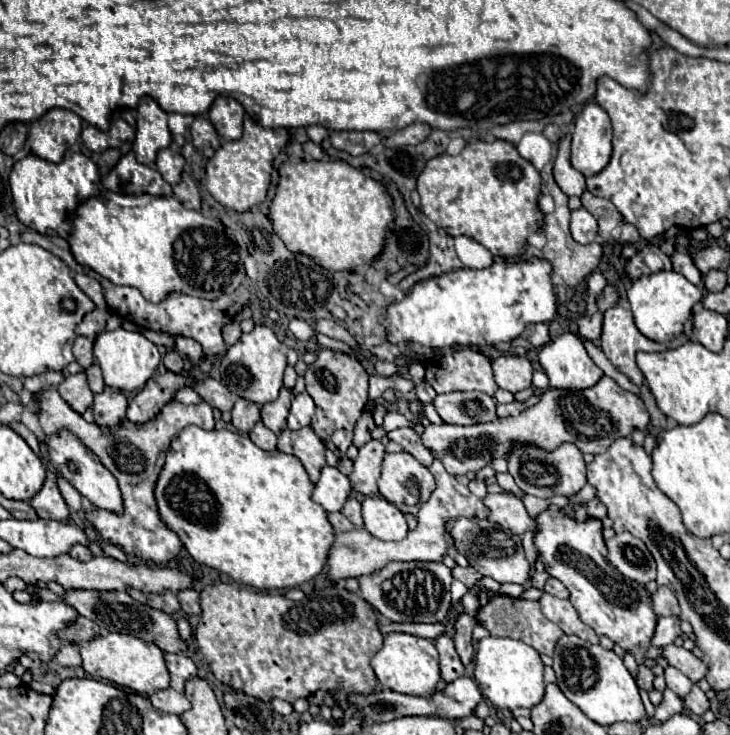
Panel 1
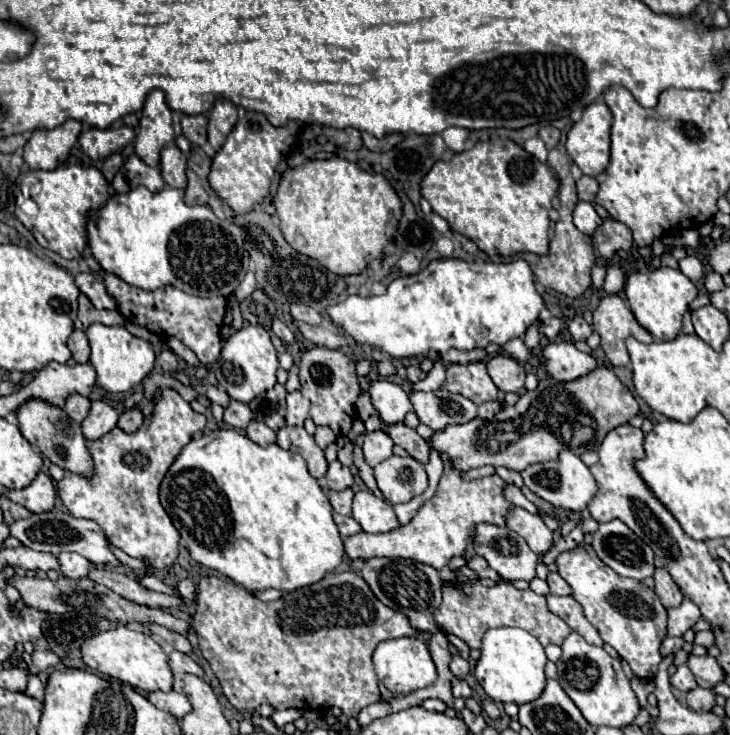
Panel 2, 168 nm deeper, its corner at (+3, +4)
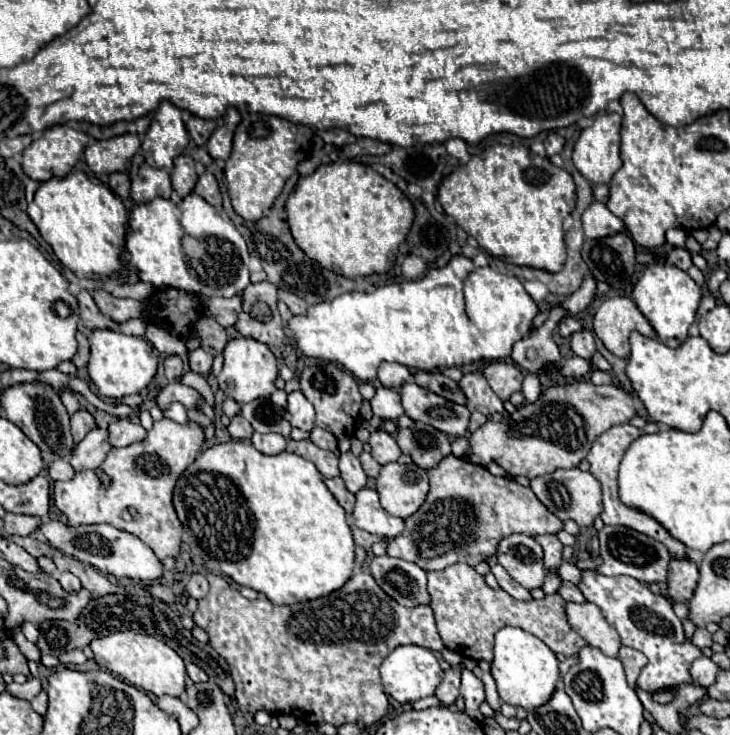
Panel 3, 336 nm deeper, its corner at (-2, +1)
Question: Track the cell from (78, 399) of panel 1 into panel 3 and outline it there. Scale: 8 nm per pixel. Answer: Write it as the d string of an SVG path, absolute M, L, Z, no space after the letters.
M79 409L71 415L71 431L75 437L75 443L79 443L91 429L95 427L95 419L87 409Z

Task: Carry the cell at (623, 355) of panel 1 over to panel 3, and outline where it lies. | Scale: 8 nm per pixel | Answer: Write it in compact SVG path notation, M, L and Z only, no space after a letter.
M609 297L605 299L595 317L593 317L595 335L605 343L605 347L621 359L627 359L629 349L629 335L631 331L639 331L645 337L655 337L655 329L637 309L637 305L627 297Z

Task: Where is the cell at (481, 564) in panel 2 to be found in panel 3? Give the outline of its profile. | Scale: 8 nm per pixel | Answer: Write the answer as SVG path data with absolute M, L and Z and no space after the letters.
M499 563L491 565L491 573L495 575L495 579L497 579L499 587L501 587L503 591L507 591L511 597L515 597L515 599L523 599L523 601L531 599L529 591L527 591L525 587L521 587L515 579L511 579L511 575L509 575L509 573L499 565Z

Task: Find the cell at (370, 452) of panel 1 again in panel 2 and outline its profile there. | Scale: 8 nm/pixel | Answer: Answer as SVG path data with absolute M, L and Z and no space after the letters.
M376 430L376 432L366 432L364 434L364 460L370 464L370 466L376 466L380 464L382 460L386 460L388 456L392 456L392 438L382 432L382 430Z

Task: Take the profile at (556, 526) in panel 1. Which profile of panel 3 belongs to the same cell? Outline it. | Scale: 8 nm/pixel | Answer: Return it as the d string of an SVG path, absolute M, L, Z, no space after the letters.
M581 571L581 581L577 587L587 601L601 609L607 623L617 629L621 643L641 651L647 657L647 665L641 669L637 679L641 689L655 693L659 689L673 689L679 683L691 683L689 667L697 657L701 657L701 651L685 641L681 619L663 595L651 593L647 585L633 577L607 577L597 571Z

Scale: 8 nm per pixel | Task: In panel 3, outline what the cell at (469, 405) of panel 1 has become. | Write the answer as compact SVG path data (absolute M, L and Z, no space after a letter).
M403 383L401 399L405 413L411 419L427 423L451 437L467 435L469 417L471 417L467 405L447 401L445 397L439 397L433 391L417 387L417 383Z

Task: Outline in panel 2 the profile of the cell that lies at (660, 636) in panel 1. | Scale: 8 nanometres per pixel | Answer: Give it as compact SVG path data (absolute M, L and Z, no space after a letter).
M684 598L680 606L668 610L668 636L682 636L696 624L700 616L700 608L692 600Z

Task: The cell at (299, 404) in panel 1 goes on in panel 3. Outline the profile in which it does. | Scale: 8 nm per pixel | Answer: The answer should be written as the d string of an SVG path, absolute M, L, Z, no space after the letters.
M301 391L289 393L289 405L287 411L291 413L291 425L299 427L303 431L311 431L315 425L315 411L313 405L307 401L307 397Z

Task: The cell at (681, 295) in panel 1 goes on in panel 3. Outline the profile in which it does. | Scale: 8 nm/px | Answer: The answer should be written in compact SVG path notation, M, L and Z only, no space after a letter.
M653 263L647 265L643 275L639 277L633 289L633 299L639 311L655 329L657 337L669 347L679 347L687 339L689 325L695 321L695 311L701 301L701 287L685 271L677 267L665 263Z

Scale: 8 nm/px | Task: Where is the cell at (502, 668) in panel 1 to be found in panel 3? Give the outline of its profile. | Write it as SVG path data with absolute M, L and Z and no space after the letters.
M503 627L495 633L493 651L495 659L491 663L491 675L497 683L497 691L503 703L531 711L549 701L559 679L559 661L541 639L517 627Z

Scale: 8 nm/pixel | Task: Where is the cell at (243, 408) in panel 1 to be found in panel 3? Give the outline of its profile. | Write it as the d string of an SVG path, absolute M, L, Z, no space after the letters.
M235 415L235 417L231 417L231 423L229 423L227 431L235 439L251 439L253 427L251 427L251 423L243 415Z

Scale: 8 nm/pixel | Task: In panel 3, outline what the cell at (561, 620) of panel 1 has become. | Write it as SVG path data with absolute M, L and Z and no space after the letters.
M589 601L585 603L567 603L569 625L587 641L587 645L597 647L609 657L617 657L621 647L617 631L605 621L601 609Z

